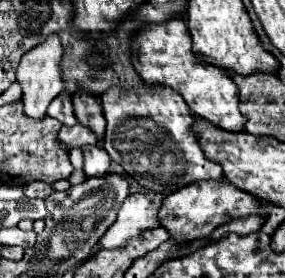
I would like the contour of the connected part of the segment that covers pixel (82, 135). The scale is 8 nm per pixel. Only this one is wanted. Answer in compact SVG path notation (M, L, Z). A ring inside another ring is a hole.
M75 124L73 128L61 126L57 142L69 152L73 148L83 148L83 146L89 146L89 144L97 144L97 138L93 138L93 134L89 134L89 130L85 130L85 126Z

